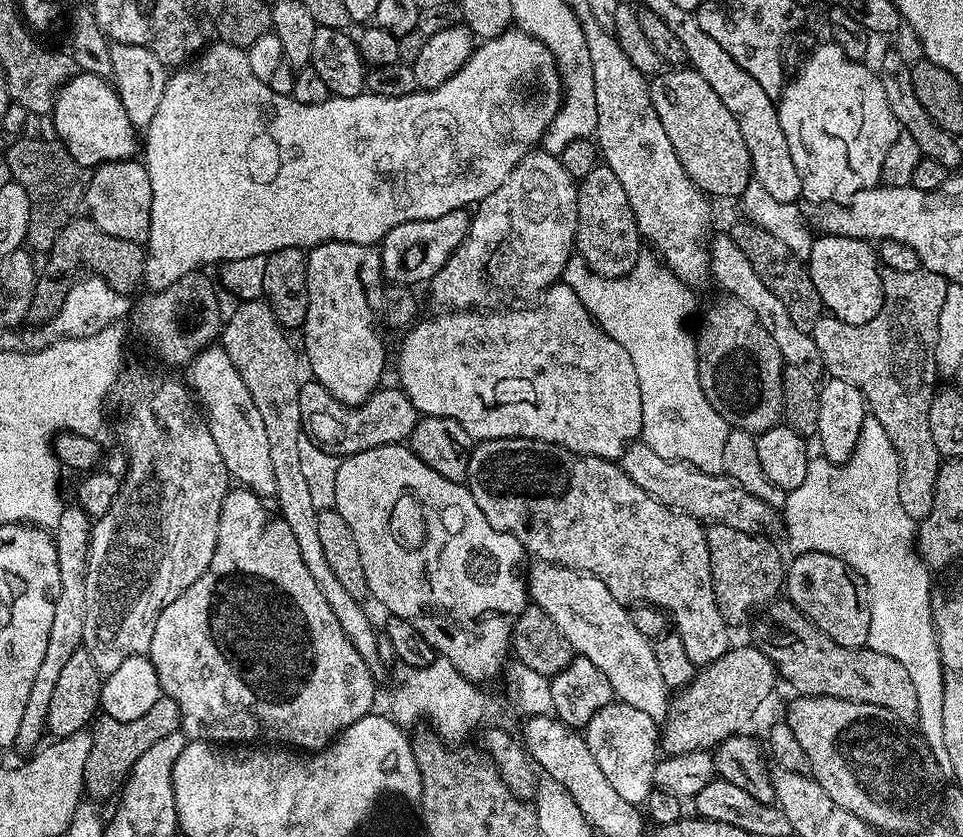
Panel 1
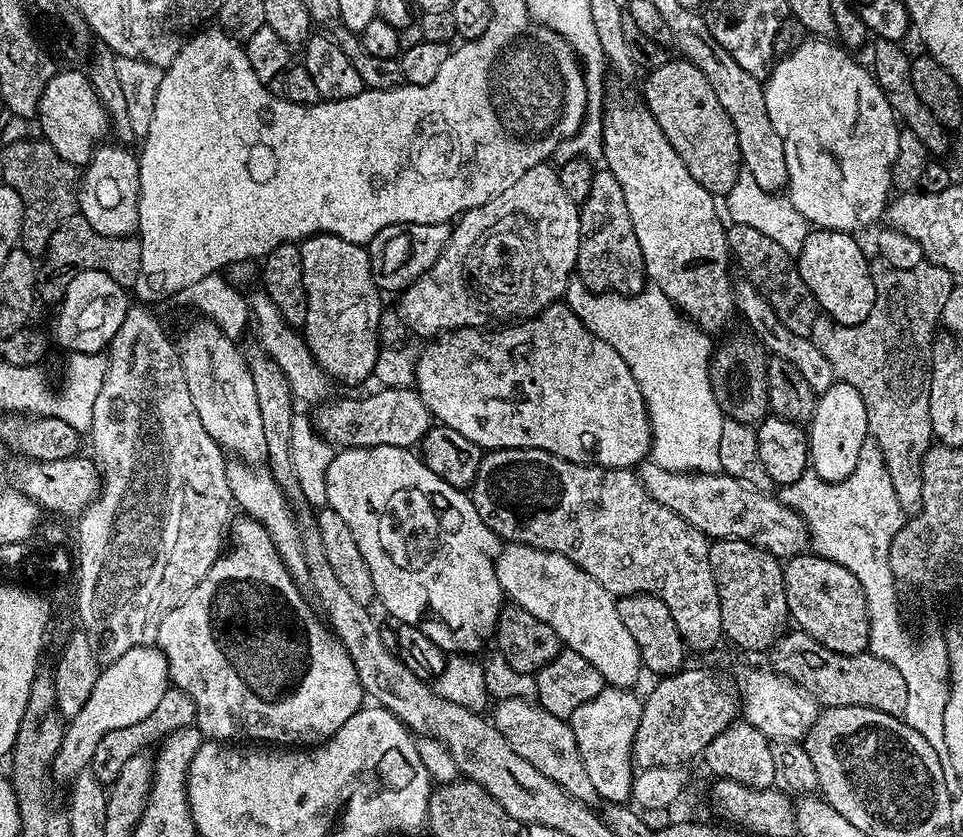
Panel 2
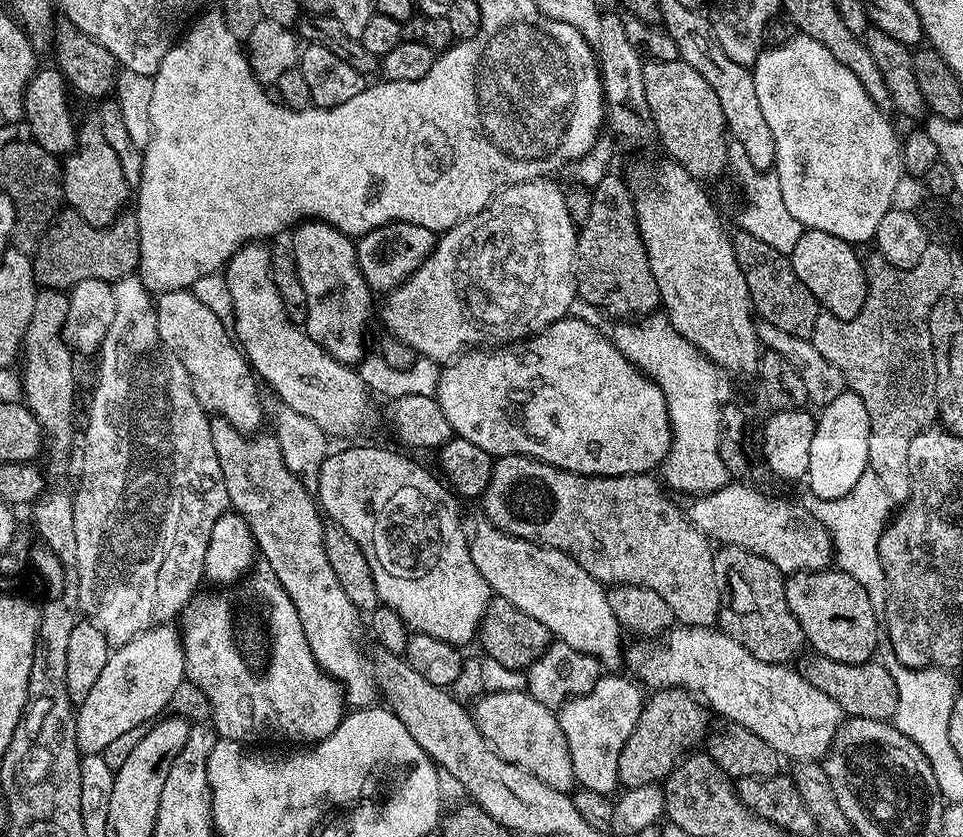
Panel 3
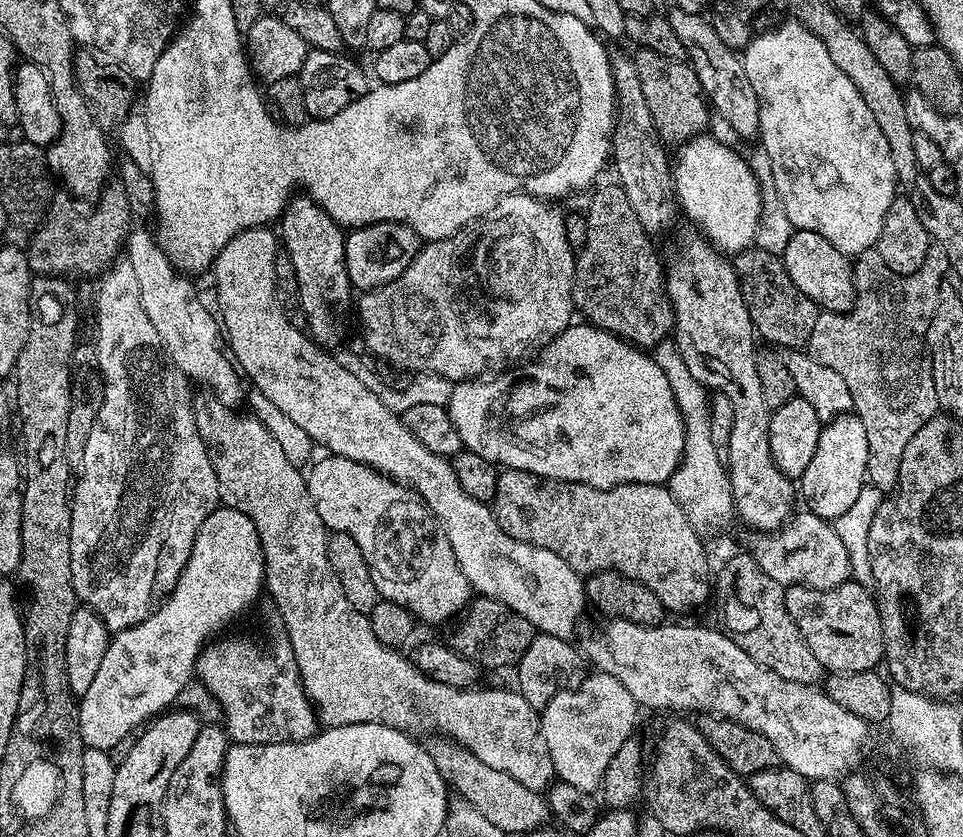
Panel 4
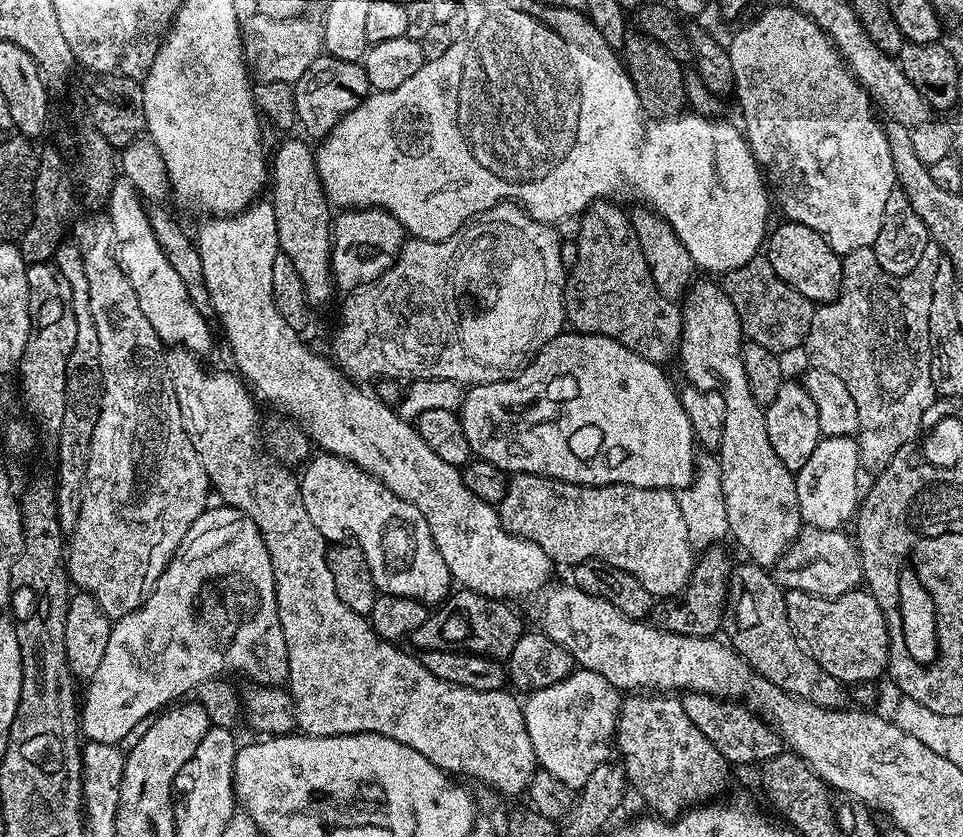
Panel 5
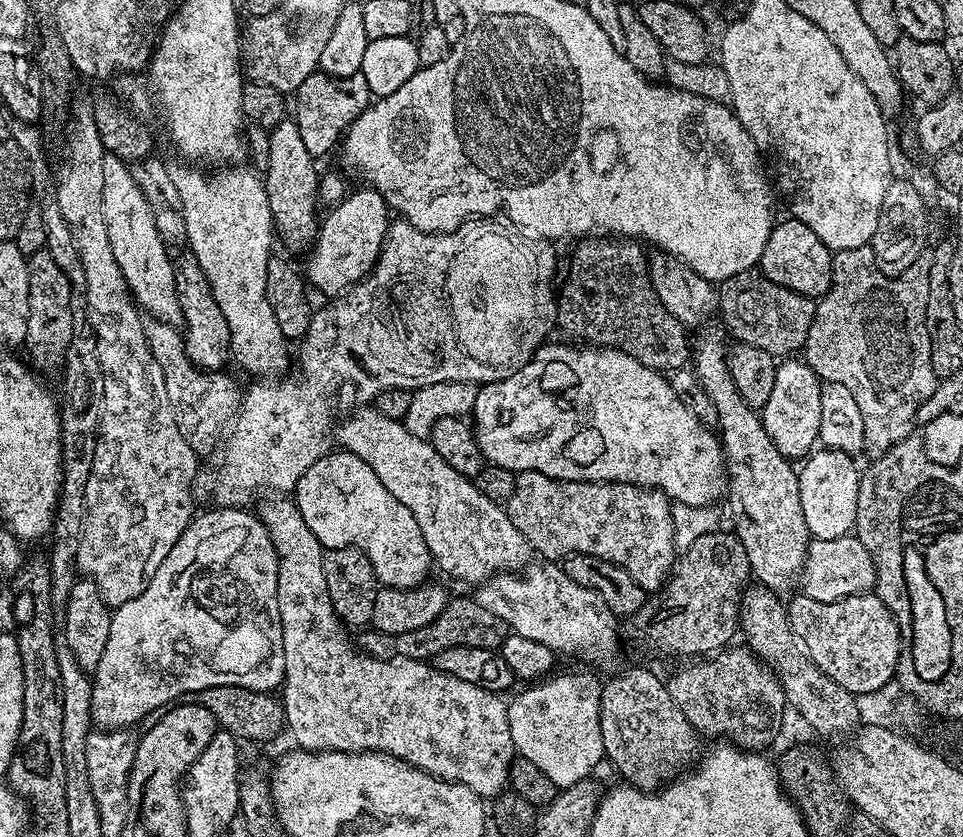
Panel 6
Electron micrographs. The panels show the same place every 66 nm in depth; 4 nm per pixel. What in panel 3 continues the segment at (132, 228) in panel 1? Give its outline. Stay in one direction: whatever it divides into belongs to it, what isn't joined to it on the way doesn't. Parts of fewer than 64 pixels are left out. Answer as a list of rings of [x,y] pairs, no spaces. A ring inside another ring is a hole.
[[[95,123],[79,125],[76,146],[62,160],[62,179],[67,207],[95,228],[107,228],[125,211],[124,203],[127,200],[129,203],[130,189],[122,174],[121,163]]]

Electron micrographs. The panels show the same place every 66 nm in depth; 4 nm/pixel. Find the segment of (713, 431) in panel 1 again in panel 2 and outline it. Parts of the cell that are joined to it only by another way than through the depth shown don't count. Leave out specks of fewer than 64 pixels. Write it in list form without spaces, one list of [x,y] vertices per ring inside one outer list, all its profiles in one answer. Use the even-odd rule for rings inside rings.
[[[573,278],[568,281],[568,289],[564,291],[563,299],[566,301],[568,309],[584,323],[586,330],[590,330],[598,338],[602,338],[607,344],[614,346],[614,350],[618,350],[618,354],[622,354],[622,362],[626,362],[626,366],[630,366],[630,374],[634,374],[634,382],[638,382],[638,390],[642,390],[642,396],[648,406],[648,416],[651,419],[650,426],[652,427],[650,458],[653,462],[658,466],[665,467],[666,470],[674,470],[675,472],[720,472],[719,446],[722,442],[723,424],[726,417],[718,406],[718,398],[712,389],[713,337],[704,333],[696,324],[685,319],[680,309],[670,302],[670,298],[666,298],[666,294],[660,288],[655,286],[645,287],[643,292],[633,296],[619,296],[616,292],[590,292],[583,280]]]

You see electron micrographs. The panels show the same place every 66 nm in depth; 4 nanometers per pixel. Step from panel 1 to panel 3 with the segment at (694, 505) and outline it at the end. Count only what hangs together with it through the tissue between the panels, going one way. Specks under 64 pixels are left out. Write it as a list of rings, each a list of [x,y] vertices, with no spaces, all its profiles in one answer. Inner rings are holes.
[[[729,482],[718,490],[707,492],[704,496],[695,497],[692,504],[686,508],[689,522],[696,527],[709,541],[720,546],[738,546],[747,552],[758,554],[766,558],[779,572],[791,574],[793,572],[822,572],[833,563],[834,553],[832,539],[826,526],[814,518],[814,514],[803,503],[791,504],[788,500],[771,500],[760,492],[740,484],[744,482]]]

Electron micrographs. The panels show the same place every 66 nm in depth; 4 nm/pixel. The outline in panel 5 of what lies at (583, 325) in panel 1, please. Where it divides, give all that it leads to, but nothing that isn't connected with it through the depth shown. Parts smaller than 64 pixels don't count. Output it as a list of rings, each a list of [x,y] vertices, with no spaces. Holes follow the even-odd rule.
[[[565,330],[552,339],[541,350],[527,368],[510,380],[499,380],[489,384],[474,384],[458,404],[458,415],[462,422],[462,430],[466,430],[466,442],[470,442],[473,453],[479,459],[498,466],[503,472],[515,474],[529,472],[535,476],[552,476],[555,480],[565,480],[571,484],[629,484],[639,488],[667,488],[669,490],[683,490],[692,482],[696,471],[696,457],[698,455],[698,441],[692,431],[690,418],[686,418],[686,410],[682,406],[677,389],[672,389],[665,369],[659,364],[650,362],[634,350],[626,350],[622,342],[614,342],[614,338],[606,338],[589,332]]]

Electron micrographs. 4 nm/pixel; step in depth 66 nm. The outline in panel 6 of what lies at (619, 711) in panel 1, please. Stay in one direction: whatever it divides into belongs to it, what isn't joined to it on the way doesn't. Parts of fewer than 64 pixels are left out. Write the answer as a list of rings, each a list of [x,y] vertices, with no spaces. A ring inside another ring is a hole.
[[[568,672],[565,676],[553,675],[543,682],[533,683],[525,692],[517,691],[508,704],[510,738],[515,751],[529,759],[554,782],[557,789],[574,786],[574,782],[589,779],[592,772],[605,759],[602,746],[602,722],[600,721],[601,681],[596,681],[588,672]]]

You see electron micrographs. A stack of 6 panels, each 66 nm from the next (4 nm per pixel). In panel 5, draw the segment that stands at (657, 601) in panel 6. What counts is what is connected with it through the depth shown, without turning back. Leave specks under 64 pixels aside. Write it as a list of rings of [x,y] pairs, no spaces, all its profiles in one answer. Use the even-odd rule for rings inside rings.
[[[713,546],[699,553],[695,566],[692,567],[690,582],[680,591],[680,595],[671,601],[664,612],[663,627],[679,636],[715,637],[726,616],[728,599],[728,579],[732,576],[734,560],[728,557],[724,546]]]

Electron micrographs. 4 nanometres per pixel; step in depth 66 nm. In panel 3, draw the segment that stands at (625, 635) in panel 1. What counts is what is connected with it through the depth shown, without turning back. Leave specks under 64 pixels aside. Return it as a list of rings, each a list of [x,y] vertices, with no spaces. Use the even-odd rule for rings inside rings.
[[[487,518],[479,519],[466,532],[468,553],[478,574],[486,578],[489,589],[530,614],[530,618],[538,618],[559,643],[593,656],[605,669],[619,669],[616,667],[622,664],[622,629],[618,618],[614,618],[614,610],[610,610],[605,585],[582,570],[565,552],[519,540],[500,531]]]

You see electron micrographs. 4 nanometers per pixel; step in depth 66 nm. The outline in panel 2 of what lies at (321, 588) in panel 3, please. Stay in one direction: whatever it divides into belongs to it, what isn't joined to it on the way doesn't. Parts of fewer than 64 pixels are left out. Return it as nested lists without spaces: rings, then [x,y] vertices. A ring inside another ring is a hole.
[[[235,458],[226,463],[226,482],[230,482],[232,498],[237,509],[240,508],[245,517],[257,520],[270,534],[270,542],[276,544],[282,562],[288,567],[289,572],[297,578],[307,577],[306,558],[303,557],[303,546],[300,541],[300,528],[296,521],[293,505],[272,477],[267,467],[255,464],[245,464]]]

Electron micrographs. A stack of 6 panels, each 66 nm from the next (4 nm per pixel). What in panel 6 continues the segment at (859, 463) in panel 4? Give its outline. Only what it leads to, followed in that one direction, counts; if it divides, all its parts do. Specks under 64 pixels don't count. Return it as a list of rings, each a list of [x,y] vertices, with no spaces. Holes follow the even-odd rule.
[[[820,448],[811,453],[799,467],[797,476],[799,478],[799,498],[801,499],[802,514],[805,515],[806,526],[809,535],[813,539],[827,540],[847,535],[856,524],[858,486],[860,485],[859,471],[852,462],[853,457],[842,451]]]

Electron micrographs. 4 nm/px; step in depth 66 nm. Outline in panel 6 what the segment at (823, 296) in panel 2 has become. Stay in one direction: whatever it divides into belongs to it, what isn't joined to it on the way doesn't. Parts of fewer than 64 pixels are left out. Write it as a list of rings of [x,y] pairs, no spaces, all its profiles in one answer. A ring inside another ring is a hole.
[[[785,218],[781,224],[780,221],[773,223],[770,238],[766,238],[766,246],[760,255],[758,271],[761,276],[765,276],[770,282],[786,286],[790,290],[809,298],[819,298],[826,295],[829,286],[832,285],[833,255],[832,249],[824,245],[822,238],[818,238],[818,234],[814,234],[814,230],[810,230],[810,226],[806,226],[800,220]]]

